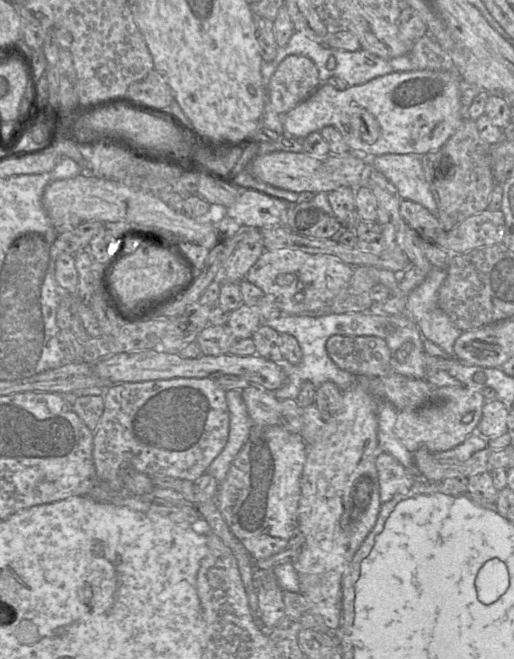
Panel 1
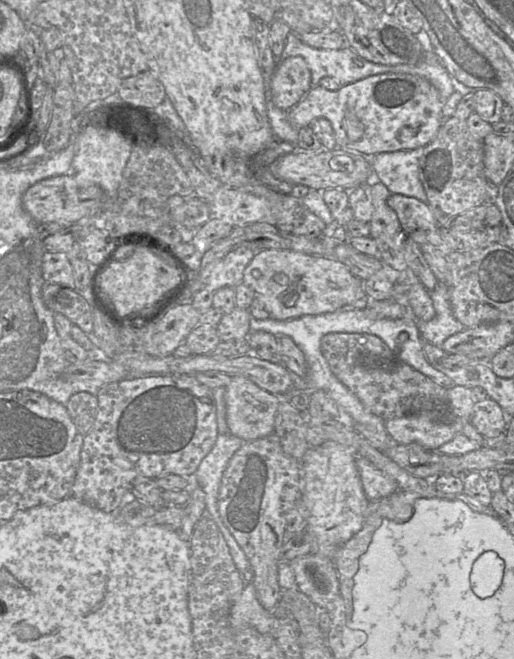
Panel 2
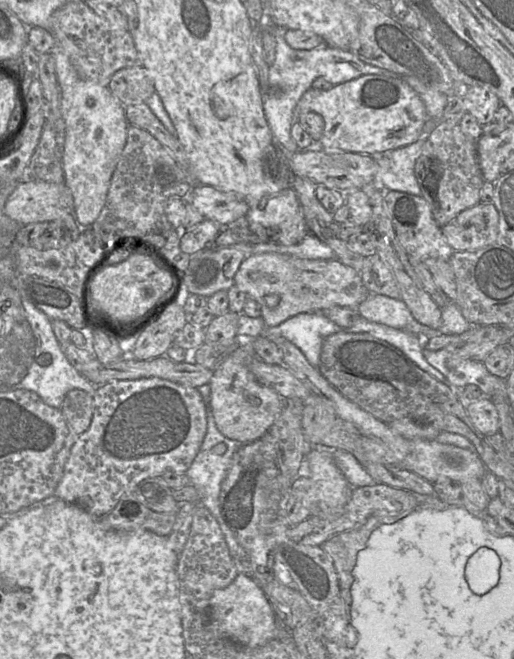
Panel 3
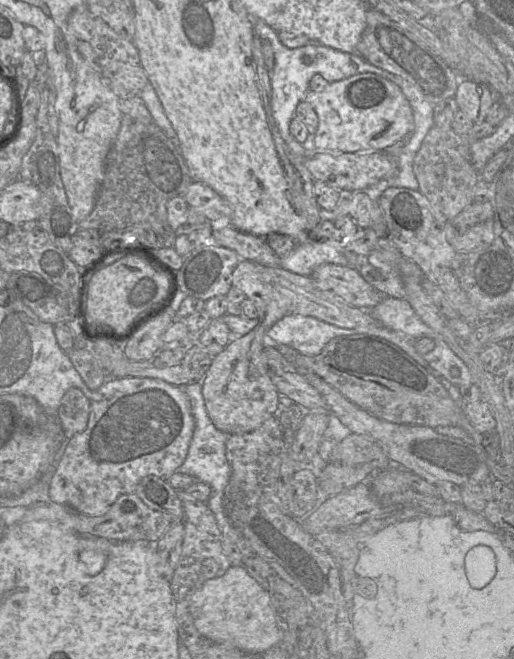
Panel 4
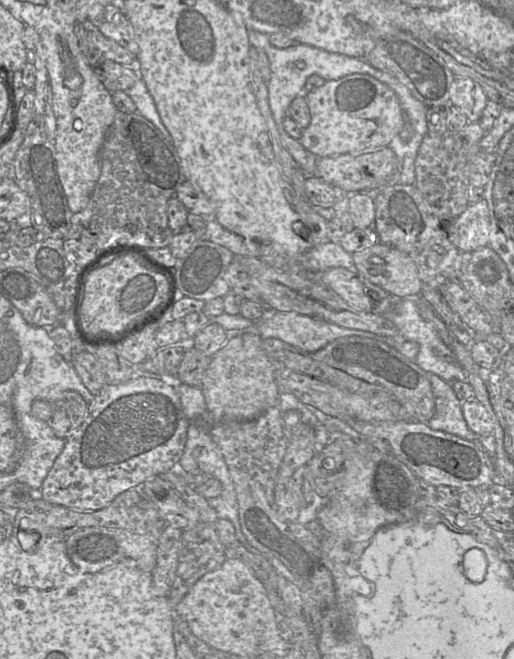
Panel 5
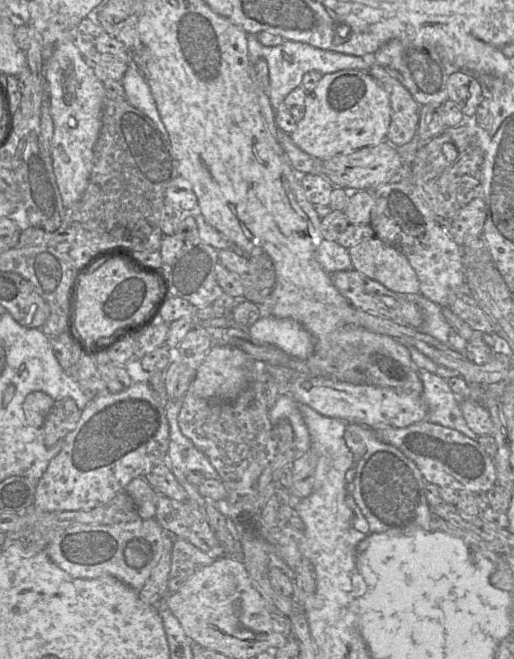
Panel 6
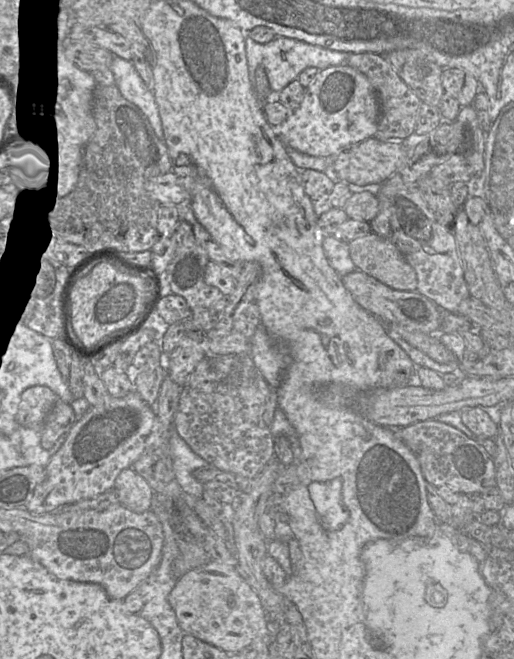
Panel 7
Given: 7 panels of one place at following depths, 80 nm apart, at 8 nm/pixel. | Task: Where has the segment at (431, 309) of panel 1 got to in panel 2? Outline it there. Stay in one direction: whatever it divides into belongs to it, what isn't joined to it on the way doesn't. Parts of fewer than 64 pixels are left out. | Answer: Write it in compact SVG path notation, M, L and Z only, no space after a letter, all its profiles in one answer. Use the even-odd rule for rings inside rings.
M438 282L437 287L429 293L436 311L435 317L430 321L422 321L414 315L407 304L405 318L414 321L424 343L430 342L441 347L448 337L464 331L466 327L453 314L449 286Z

